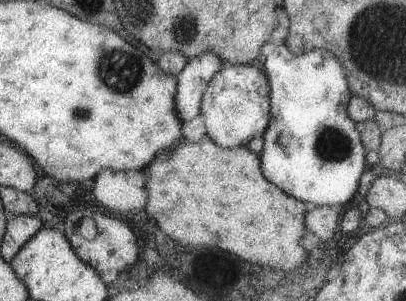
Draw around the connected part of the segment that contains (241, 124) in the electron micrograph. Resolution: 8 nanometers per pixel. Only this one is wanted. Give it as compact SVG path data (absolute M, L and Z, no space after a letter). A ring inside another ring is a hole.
M256 63L224 64L208 81L199 106L205 133L222 147L245 146L252 138L262 137L270 120L269 112L269 82Z

